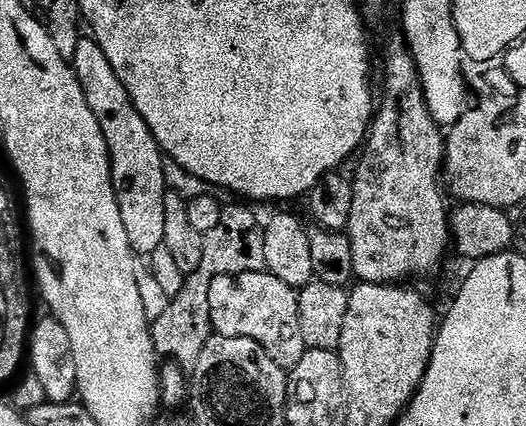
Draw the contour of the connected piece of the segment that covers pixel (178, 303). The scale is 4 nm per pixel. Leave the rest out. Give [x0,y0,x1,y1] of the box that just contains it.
[152,205,266,372]

